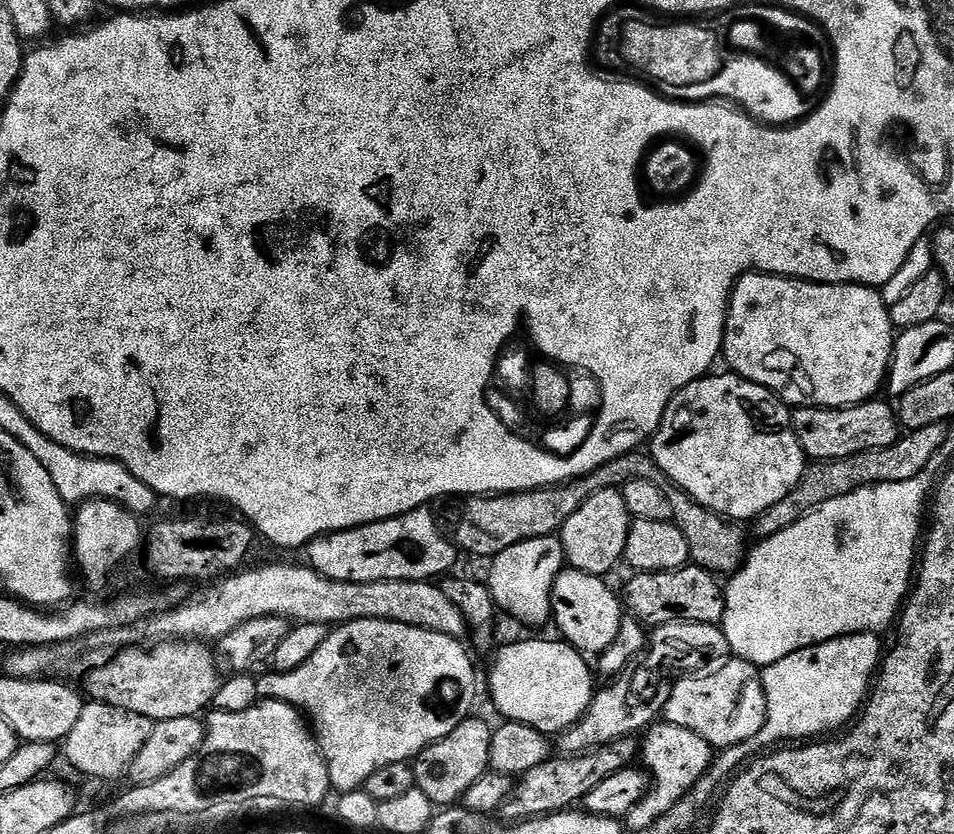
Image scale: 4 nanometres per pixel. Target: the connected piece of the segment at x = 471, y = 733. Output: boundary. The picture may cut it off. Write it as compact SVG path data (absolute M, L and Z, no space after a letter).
M476 714L469 715L468 719L462 721L450 734L446 734L438 742L425 748L419 756L415 757L412 769L416 778L416 786L430 798L430 802L437 809L447 809L456 806L460 800L476 783L487 777L491 762L490 750L494 728L486 721L479 720Z

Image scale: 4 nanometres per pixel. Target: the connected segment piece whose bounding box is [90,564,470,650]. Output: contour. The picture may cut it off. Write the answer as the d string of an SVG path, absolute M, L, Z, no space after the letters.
M270 564L266 568L241 570L233 575L225 576L206 596L184 605L177 612L166 610L157 614L143 626L131 628L114 628L110 632L98 632L91 637L90 644L96 648L131 648L139 645L149 636L152 642L167 642L170 640L191 640L193 642L219 642L230 630L238 630L244 622L254 618L277 616L296 624L326 624L339 626L355 620L389 620L406 626L414 626L422 630L430 630L434 634L446 634L450 638L460 640L469 635L468 623L462 618L462 610L450 602L443 587L439 583L426 580L379 580L378 582L334 582L330 578L320 576L307 566L299 568L296 564Z

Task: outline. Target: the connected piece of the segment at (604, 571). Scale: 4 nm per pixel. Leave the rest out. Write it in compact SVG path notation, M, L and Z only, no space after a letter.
M604 488L583 504L561 528L558 534L567 564L573 571L589 573L592 576L605 577L614 566L623 561L626 538L629 537L631 516L626 508L623 491L616 488Z

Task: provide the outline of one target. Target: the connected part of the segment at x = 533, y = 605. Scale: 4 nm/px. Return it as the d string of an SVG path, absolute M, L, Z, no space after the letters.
M510 546L502 554L491 557L492 569L486 575L486 583L501 613L509 612L524 624L549 623L552 614L552 587L562 571L561 565L532 564L532 556L521 546Z

